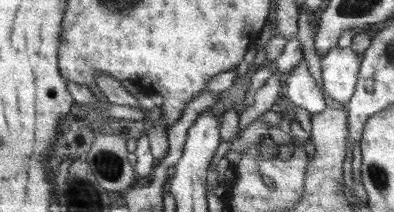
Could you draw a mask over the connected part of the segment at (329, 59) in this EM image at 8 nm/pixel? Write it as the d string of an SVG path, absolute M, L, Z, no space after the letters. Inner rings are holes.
M349 47L330 48L320 61L324 93L345 105L355 88L360 67L360 56Z

